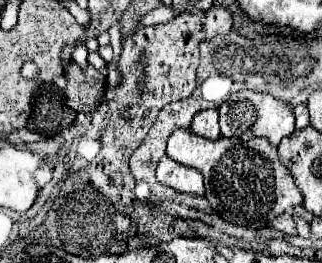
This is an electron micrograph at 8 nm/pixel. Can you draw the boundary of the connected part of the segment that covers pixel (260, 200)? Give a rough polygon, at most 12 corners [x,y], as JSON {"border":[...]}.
{"border":[[176,129],[168,157],[204,175],[228,221],[260,229],[302,203],[278,149]]}

